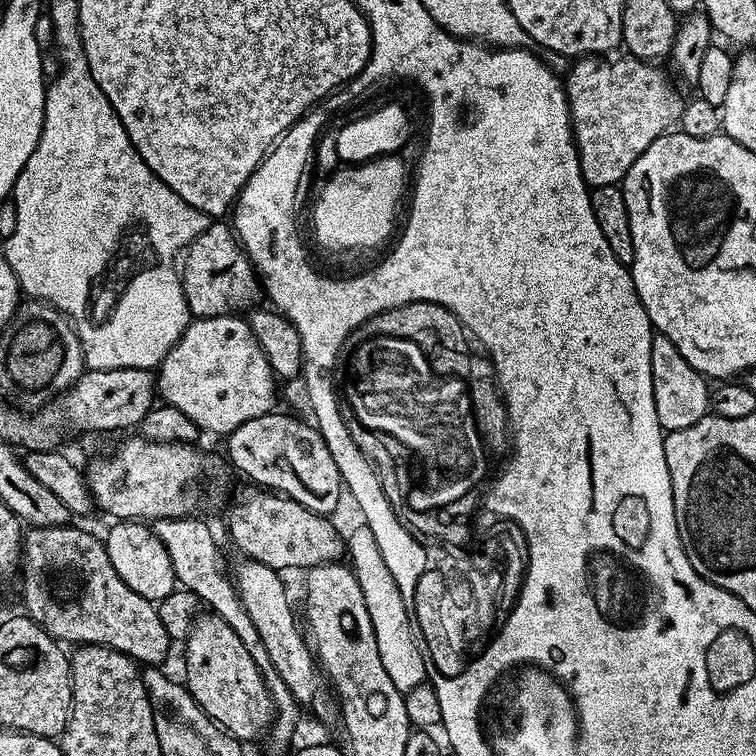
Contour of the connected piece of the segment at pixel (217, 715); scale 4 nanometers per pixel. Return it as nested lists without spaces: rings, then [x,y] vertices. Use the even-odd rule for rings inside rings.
[[[200,614],[193,621],[183,647],[185,647],[184,668],[188,671],[186,687],[188,693],[198,702],[198,706],[202,706],[204,713],[214,723],[225,728],[235,740],[249,742],[248,740],[254,739],[255,736],[263,737],[271,729],[274,719],[272,699],[260,668],[254,666],[254,658],[250,658],[250,653],[246,651],[246,646],[242,646],[238,634],[234,634],[234,630],[230,630],[230,626],[222,622],[222,618],[211,614]]]

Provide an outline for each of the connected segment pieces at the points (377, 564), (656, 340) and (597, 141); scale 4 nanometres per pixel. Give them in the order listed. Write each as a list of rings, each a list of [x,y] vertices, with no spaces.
[[[375,550],[369,552],[368,560],[354,564],[354,571],[358,582],[364,585],[366,610],[370,610],[370,622],[374,622],[374,638],[378,638],[378,655],[382,658],[382,666],[386,666],[386,674],[390,674],[390,682],[394,682],[400,692],[411,694],[420,683],[425,683],[428,666],[422,658],[422,650],[418,650],[412,627],[408,625],[407,605],[388,573],[382,554]]]
[[[659,334],[653,335],[650,346],[650,378],[654,382],[654,414],[658,414],[658,422],[665,433],[686,430],[686,426],[694,426],[694,422],[709,415],[709,381],[678,354],[678,346],[674,346],[670,338]]]
[[[629,54],[622,56],[621,60],[586,56],[577,59],[566,72],[572,136],[576,140],[582,178],[589,189],[619,185],[650,142],[679,121],[686,103],[685,97],[676,93],[677,85],[664,77],[660,66]]]

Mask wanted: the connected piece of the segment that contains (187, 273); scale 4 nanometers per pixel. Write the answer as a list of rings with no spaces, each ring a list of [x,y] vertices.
[[[224,222],[209,223],[208,229],[188,245],[182,256],[180,281],[184,283],[189,313],[202,320],[247,313],[257,307],[256,299],[262,296],[262,285],[250,258]]]

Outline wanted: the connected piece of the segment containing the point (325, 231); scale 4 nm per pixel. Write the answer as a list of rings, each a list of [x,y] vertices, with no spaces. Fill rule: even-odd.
[[[386,155],[373,159],[367,163],[361,163],[357,166],[348,166],[342,168],[338,175],[332,177],[320,190],[316,202],[312,208],[312,228],[316,236],[317,242],[322,246],[323,251],[328,250],[344,250],[344,249],[372,249],[377,243],[388,240],[392,233],[395,233],[396,227],[396,208],[404,190],[404,180],[406,178],[406,166],[399,155]]]

